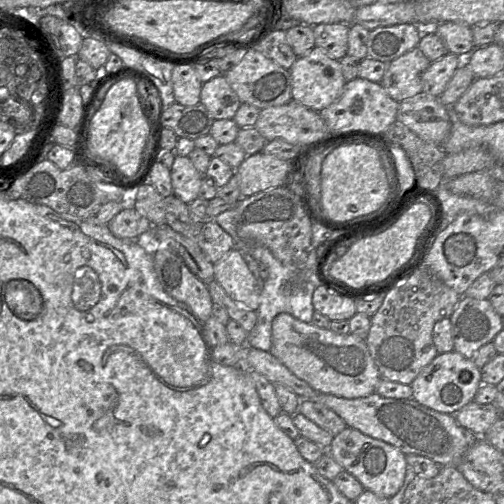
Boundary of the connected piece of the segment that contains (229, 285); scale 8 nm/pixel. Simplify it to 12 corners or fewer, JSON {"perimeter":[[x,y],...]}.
{"perimeter":[[238,248],[213,264],[214,279],[247,310],[260,288]]}

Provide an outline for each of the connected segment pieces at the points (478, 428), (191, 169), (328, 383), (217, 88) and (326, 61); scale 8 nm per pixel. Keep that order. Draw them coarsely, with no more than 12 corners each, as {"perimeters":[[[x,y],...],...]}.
{"perimeters":[[[473,400],[454,417],[479,437],[501,417],[495,403]],[[188,156],[170,168],[173,194],[198,198],[204,177]],[[288,313],[269,352],[319,393],[347,399],[382,379],[365,339]],[[224,75],[202,84],[214,119],[233,119],[241,101]],[[317,46],[289,71],[292,100],[314,111],[346,84],[340,62]]]}

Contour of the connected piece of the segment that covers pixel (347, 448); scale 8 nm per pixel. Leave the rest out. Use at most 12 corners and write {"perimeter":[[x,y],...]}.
{"perimeter":[[346,427],[327,451],[365,490],[390,499],[407,455]]}

